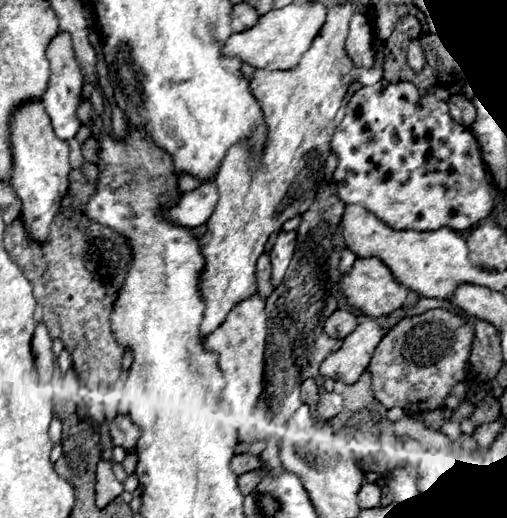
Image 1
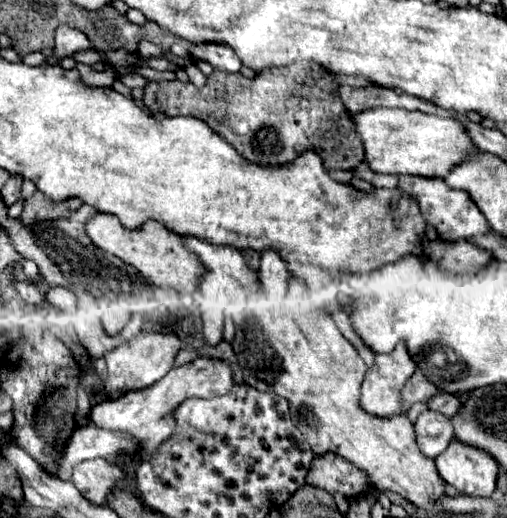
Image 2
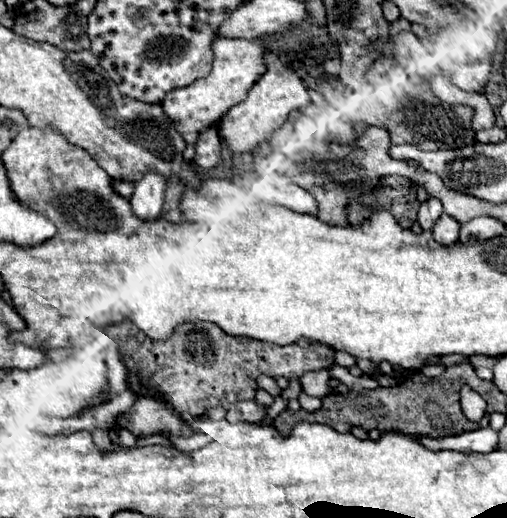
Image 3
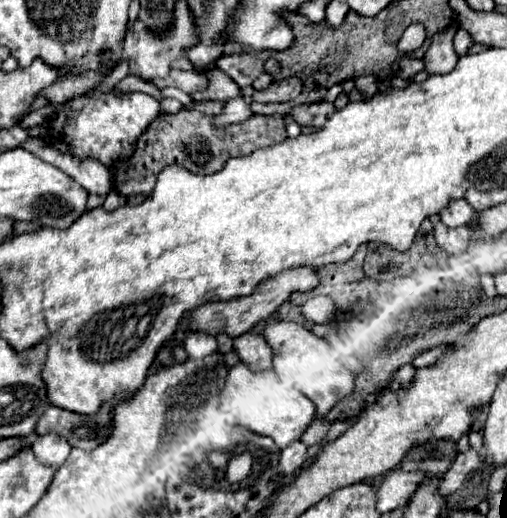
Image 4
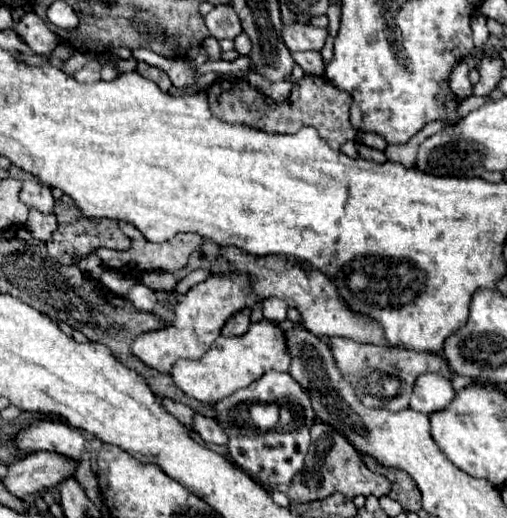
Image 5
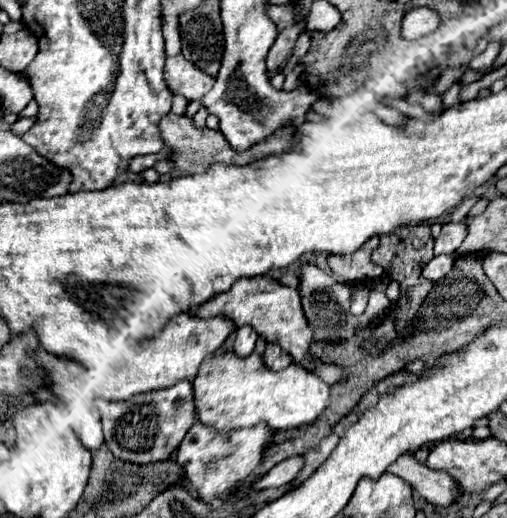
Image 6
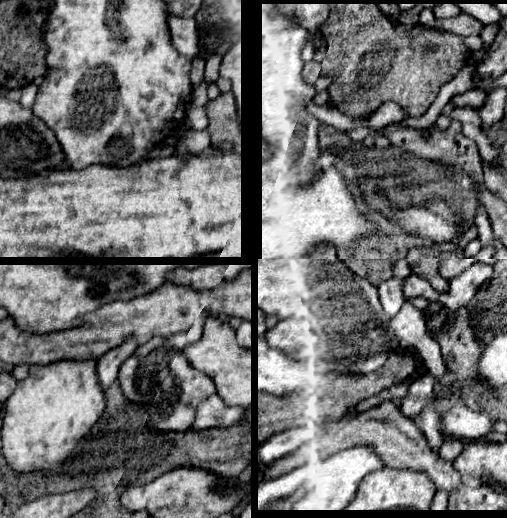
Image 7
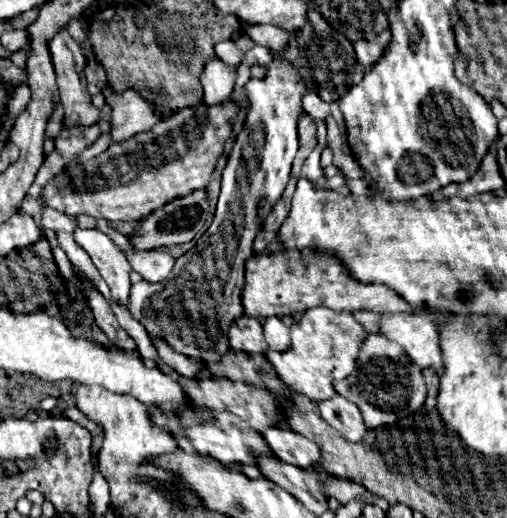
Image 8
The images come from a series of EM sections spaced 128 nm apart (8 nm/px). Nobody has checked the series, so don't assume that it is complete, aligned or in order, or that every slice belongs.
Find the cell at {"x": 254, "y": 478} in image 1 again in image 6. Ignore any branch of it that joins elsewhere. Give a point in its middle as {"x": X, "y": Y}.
{"x": 451, "y": 235}

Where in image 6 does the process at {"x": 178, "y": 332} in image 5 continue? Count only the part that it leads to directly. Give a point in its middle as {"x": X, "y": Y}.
{"x": 278, "y": 313}

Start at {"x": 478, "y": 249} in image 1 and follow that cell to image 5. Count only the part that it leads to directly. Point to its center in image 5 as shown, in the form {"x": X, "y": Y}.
{"x": 51, "y": 436}

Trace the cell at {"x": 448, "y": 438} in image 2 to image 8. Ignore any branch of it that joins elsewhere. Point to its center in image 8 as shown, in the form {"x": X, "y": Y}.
{"x": 421, "y": 344}

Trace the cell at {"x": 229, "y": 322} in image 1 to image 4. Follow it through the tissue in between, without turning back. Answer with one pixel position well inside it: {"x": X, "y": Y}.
{"x": 235, "y": 317}

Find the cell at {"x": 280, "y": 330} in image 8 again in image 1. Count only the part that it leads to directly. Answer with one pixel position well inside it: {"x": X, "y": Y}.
{"x": 193, "y": 209}

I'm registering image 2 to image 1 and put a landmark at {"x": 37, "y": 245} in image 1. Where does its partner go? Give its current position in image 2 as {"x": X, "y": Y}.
{"x": 306, "y": 100}

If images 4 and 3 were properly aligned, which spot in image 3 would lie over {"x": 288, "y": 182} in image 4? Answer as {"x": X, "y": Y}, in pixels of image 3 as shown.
{"x": 281, "y": 297}

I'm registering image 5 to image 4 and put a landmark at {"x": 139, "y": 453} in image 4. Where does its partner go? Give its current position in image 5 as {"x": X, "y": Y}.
{"x": 358, "y": 404}

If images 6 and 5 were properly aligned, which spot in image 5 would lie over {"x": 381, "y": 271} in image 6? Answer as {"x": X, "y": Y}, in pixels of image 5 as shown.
{"x": 114, "y": 250}

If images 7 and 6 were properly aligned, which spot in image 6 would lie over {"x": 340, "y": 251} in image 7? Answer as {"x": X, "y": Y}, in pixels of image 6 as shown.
{"x": 318, "y": 234}

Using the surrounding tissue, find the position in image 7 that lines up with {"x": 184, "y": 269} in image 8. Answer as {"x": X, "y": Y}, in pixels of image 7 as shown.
{"x": 360, "y": 291}

